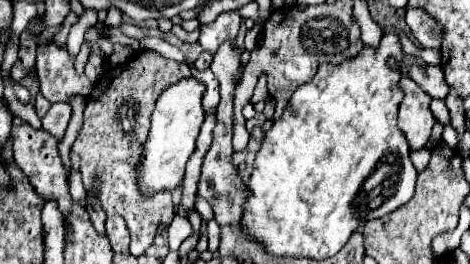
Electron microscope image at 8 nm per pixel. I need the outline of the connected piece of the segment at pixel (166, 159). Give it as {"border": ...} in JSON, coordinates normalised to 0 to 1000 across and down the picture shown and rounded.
{"border":[[[413,292],[387,299],[374,322],[362,322],[345,367],[332,390],[332,413],[323,428],[323,473],[315,527],[302,564],[302,595],[289,625],[294,640],[294,723],[302,746],[323,746],[336,723],[366,723],[379,708],[391,678],[391,633],[404,602],[404,587],[417,572],[417,519],[426,496],[426,473],[434,458],[434,413],[430,413],[430,352],[434,322],[421,314]]]}

